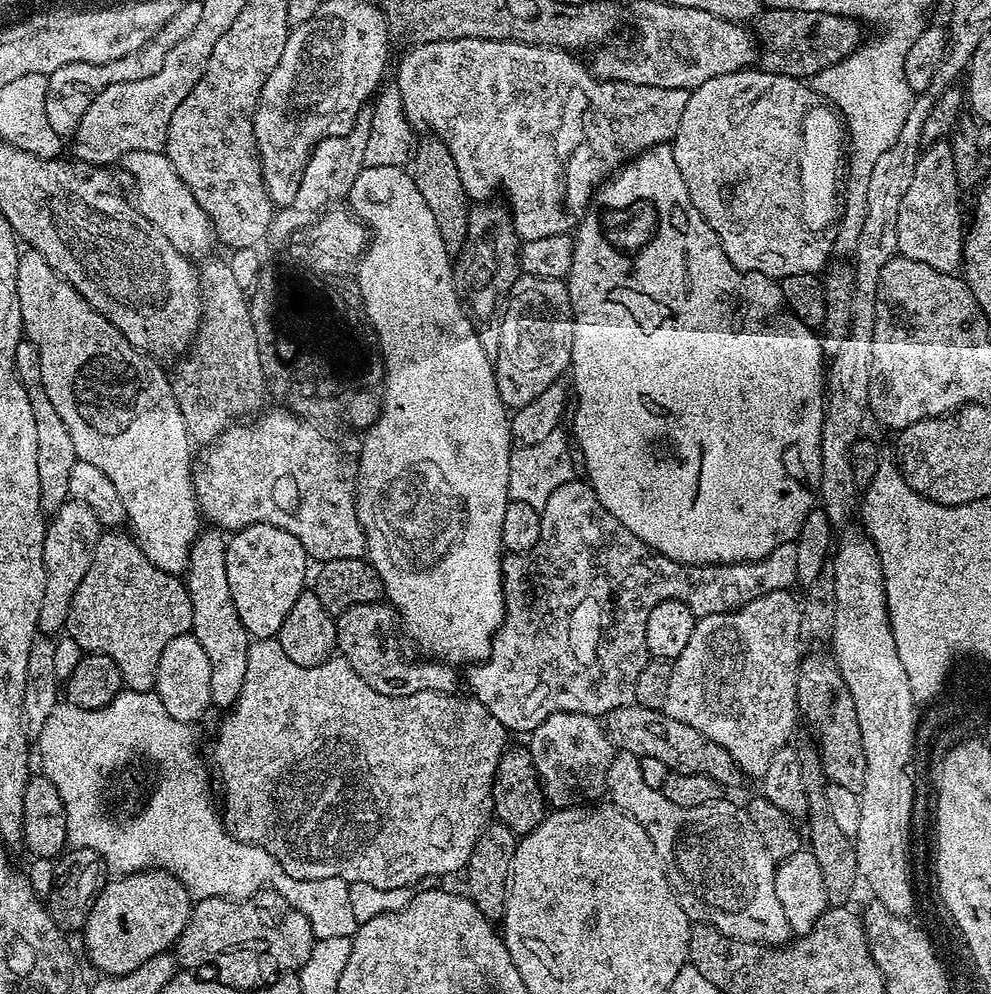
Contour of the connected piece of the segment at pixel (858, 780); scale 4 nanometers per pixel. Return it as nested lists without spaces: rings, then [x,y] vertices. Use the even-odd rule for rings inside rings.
[[[827,651],[816,652],[813,656],[805,655],[800,662],[796,675],[796,707],[801,717],[808,716],[812,728],[816,731],[815,743],[818,745],[821,766],[827,779],[834,784],[849,785],[859,794],[866,782],[866,750],[862,750],[862,730],[858,730],[858,710],[854,710],[854,698],[846,690],[846,682],[836,665],[836,657]]]

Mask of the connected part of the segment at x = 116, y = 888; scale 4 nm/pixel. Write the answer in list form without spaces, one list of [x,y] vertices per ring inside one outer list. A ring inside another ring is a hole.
[[[145,870],[117,875],[100,889],[82,929],[88,960],[104,976],[138,970],[142,962],[165,955],[186,930],[194,897],[173,872]]]

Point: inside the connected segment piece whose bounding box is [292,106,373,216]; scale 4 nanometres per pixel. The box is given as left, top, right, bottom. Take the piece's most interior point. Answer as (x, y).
(336, 161)

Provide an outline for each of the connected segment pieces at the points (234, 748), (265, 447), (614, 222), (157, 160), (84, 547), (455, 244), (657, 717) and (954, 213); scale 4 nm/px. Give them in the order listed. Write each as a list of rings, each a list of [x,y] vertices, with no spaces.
[[[253,639],[248,645],[248,653],[246,654],[246,679],[242,682],[242,694],[238,694],[235,704],[223,713],[224,721],[221,722],[220,729],[216,732],[216,741],[212,744],[212,756],[216,759],[216,772],[220,775],[220,788],[224,791],[222,819],[225,828],[236,839],[245,840],[248,844],[256,844],[260,848],[266,849],[280,863],[282,870],[286,870],[286,874],[290,874],[292,878],[298,878],[299,880],[342,878],[349,885],[358,882],[370,882],[370,886],[378,886],[379,888],[408,888],[413,886],[412,884],[418,883],[419,880],[426,879],[427,876],[448,876],[451,872],[456,871],[456,873],[459,873],[468,867],[468,859],[482,834],[482,830],[488,827],[493,819],[492,787],[494,786],[494,778],[498,770],[498,762],[502,758],[505,748],[509,747],[510,744],[508,729],[502,726],[502,722],[498,722],[498,718],[494,718],[494,714],[490,714],[490,710],[486,710],[486,706],[482,706],[482,702],[478,702],[475,698],[469,698],[467,695],[464,695],[465,697],[460,695],[450,692],[419,692],[409,696],[378,694],[378,690],[370,690],[370,686],[366,686],[366,682],[362,682],[362,678],[358,678],[358,674],[354,674],[354,670],[339,654],[333,655],[332,659],[322,662],[318,666],[298,666],[298,662],[290,662],[290,658],[286,658],[286,650],[282,650],[279,639]]]
[[[274,407],[278,408],[261,411],[247,422],[233,422],[212,443],[199,449],[200,456],[198,452],[192,466],[192,485],[203,519],[229,533],[238,532],[251,524],[278,526],[294,534],[294,538],[302,542],[309,557],[316,562],[363,557],[366,541],[356,509],[356,473],[353,465],[344,461],[340,444],[324,437],[313,421],[296,415],[287,407]]]
[[[671,143],[655,144],[647,148],[639,156],[633,156],[613,175],[604,181],[595,192],[592,200],[584,211],[584,216],[574,229],[574,258],[566,277],[568,293],[570,294],[570,306],[572,307],[572,321],[574,322],[574,342],[572,343],[572,362],[570,365],[571,387],[574,389],[574,412],[576,417],[572,420],[572,432],[575,443],[582,446],[582,455],[586,457],[587,483],[598,494],[602,506],[630,530],[653,552],[662,554],[674,562],[683,564],[741,564],[751,560],[761,560],[783,544],[795,541],[798,533],[802,530],[802,522],[806,522],[806,514],[810,514],[818,504],[818,489],[820,486],[820,439],[822,438],[822,422],[824,421],[824,405],[826,403],[826,357],[821,337],[813,329],[805,326],[802,321],[791,312],[782,298],[782,290],[779,283],[771,276],[763,276],[757,272],[743,272],[726,258],[726,250],[722,250],[722,242],[714,230],[698,214],[694,202],[690,198],[690,190],[686,190],[686,182],[682,182],[682,170],[678,170],[678,162],[674,162],[674,150]]]
[[[133,152],[130,156],[132,172],[140,176],[136,184],[135,207],[140,209],[154,227],[167,238],[172,246],[189,258],[207,257],[212,246],[217,243],[216,234],[205,211],[190,193],[190,188],[178,177],[168,156],[163,152]]]
[[[67,499],[61,508],[51,513],[44,529],[44,565],[46,566],[46,594],[42,594],[42,610],[40,611],[39,631],[44,634],[56,632],[65,627],[70,614],[70,602],[74,598],[74,590],[78,590],[78,582],[86,570],[90,570],[90,558],[94,558],[94,546],[98,542],[102,526],[81,500]]]
[[[435,134],[425,135],[425,140],[415,145],[414,155],[410,160],[412,181],[418,186],[418,194],[430,206],[430,214],[434,214],[434,222],[438,222],[438,234],[442,234],[442,242],[449,254],[460,251],[466,242],[468,229],[468,209],[470,201],[464,193],[462,178],[458,174],[458,166],[454,166],[454,158],[447,146]]]
[[[635,702],[622,706],[608,713],[606,731],[617,749],[639,757],[658,758],[668,767],[669,772],[706,774],[722,786],[742,780],[740,767],[734,762],[734,758],[730,758],[725,748],[706,738],[702,730],[694,730],[694,726],[678,722],[678,718],[670,718],[667,712],[659,708],[647,708]]]
[[[947,139],[935,140],[921,151],[918,162],[914,166],[914,179],[902,198],[902,206],[898,206],[898,252],[914,262],[922,262],[930,266],[930,270],[939,272],[961,271],[964,262],[964,237],[966,235],[966,216],[960,205],[960,188],[962,181],[956,172],[956,159],[952,153],[951,143]]]

